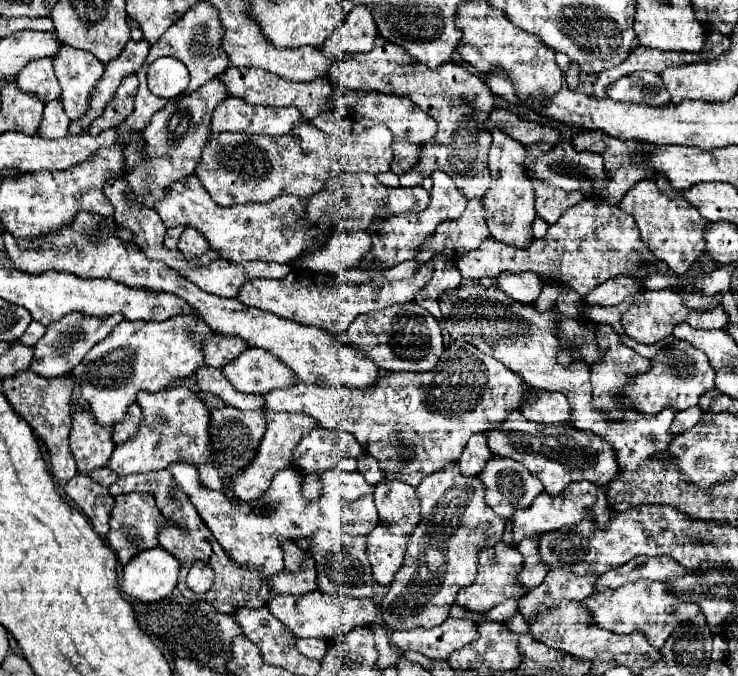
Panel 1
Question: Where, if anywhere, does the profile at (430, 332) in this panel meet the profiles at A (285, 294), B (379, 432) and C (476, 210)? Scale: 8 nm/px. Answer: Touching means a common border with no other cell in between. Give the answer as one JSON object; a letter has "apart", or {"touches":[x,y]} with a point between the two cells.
{"A":{"touches":[372,311]},"B":{"touches":[412,371]},"C":"apart"}

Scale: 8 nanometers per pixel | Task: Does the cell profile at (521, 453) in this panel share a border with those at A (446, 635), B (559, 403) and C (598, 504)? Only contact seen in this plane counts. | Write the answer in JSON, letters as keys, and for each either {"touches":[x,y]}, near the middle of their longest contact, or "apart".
{"A":"apart","B":{"touches":[543,422]},"C":{"touches":[573,482]}}

